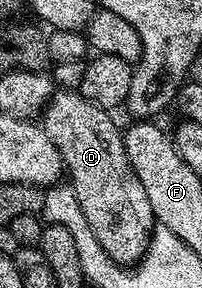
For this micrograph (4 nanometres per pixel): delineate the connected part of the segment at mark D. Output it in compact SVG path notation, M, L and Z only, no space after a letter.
M59 89L46 103L40 115L40 125L48 140L56 144L65 173L68 175L69 185L74 187L76 200L80 200L80 209L84 212L92 232L100 240L104 252L108 252L108 256L120 266L130 268L145 256L156 223L152 203L144 193L144 184L140 184L136 172L132 172L126 140L120 126L118 130L117 124L114 123L114 116L102 106L92 104L92 100L88 100L77 89Z

